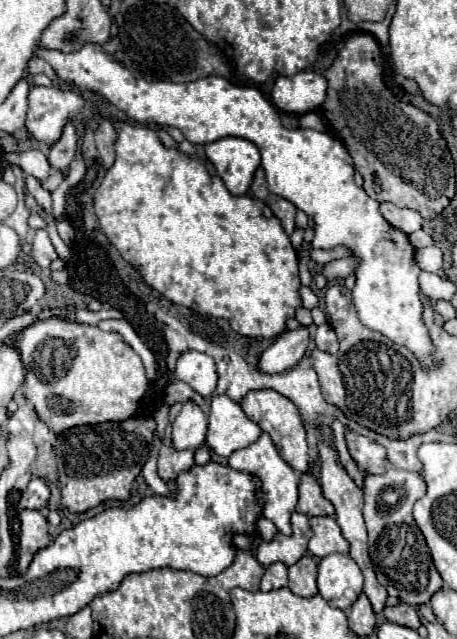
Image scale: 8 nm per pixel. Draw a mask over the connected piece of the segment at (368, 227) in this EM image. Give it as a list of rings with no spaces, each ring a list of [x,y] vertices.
[[[84,44],[80,50],[74,52],[60,52],[60,50],[46,50],[36,46],[34,56],[46,60],[56,76],[64,80],[66,84],[92,90],[102,94],[108,102],[124,110],[132,120],[140,124],[160,124],[160,126],[174,126],[182,130],[186,140],[192,144],[210,144],[224,136],[240,136],[250,142],[254,142],[262,154],[262,168],[266,172],[266,182],[270,192],[290,200],[298,210],[304,210],[308,218],[314,222],[316,236],[312,240],[312,248],[334,248],[338,244],[350,246],[352,254],[360,260],[356,268],[356,286],[352,290],[354,306],[358,310],[358,316],[362,324],[366,324],[370,330],[382,332],[386,338],[396,342],[398,346],[406,346],[422,364],[424,370],[434,370],[440,366],[436,356],[436,346],[432,344],[432,336],[422,320],[422,300],[420,300],[420,288],[418,288],[418,274],[420,268],[414,262],[416,248],[411,244],[409,236],[402,230],[394,230],[378,212],[378,202],[372,200],[360,186],[354,182],[354,160],[348,154],[346,146],[332,138],[330,134],[322,134],[316,130],[288,130],[284,128],[278,110],[260,94],[254,86],[236,86],[226,78],[220,76],[208,76],[194,82],[166,82],[166,80],[144,80],[134,78],[132,72],[128,72],[114,54],[108,54],[102,50],[100,44]]]

